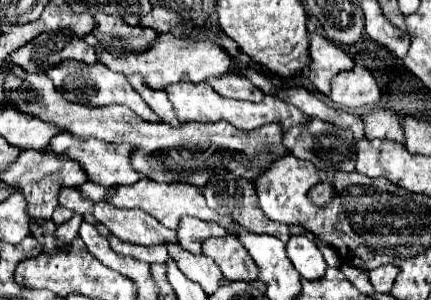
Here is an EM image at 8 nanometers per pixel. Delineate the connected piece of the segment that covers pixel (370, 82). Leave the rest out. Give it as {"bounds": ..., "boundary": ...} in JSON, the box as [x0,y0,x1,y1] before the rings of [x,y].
{"bounds":[331,65,381,109],"boundary":[[[353,65],[349,71],[341,71],[331,81],[331,101],[345,105],[349,109],[377,103],[381,99],[381,89],[373,73],[363,65]]]}

